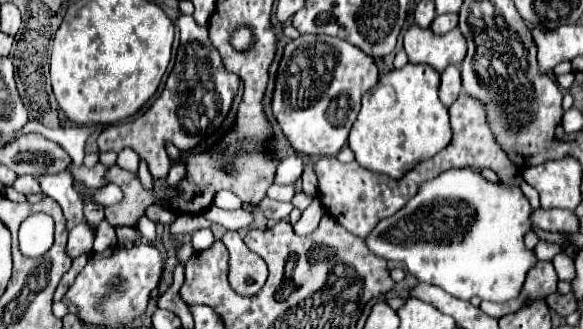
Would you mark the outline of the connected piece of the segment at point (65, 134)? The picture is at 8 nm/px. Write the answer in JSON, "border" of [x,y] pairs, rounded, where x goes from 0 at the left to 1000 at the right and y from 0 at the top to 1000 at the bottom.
{"border":[[[57,365],[43,401],[67,401],[77,419],[105,438],[108,450],[118,450],[118,474],[125,480],[125,498],[142,498],[142,450],[146,450],[146,426],[149,413],[163,395],[163,389],[177,389],[177,383],[156,383],[156,389],[81,389],[74,377],[67,377],[63,365]]]}

